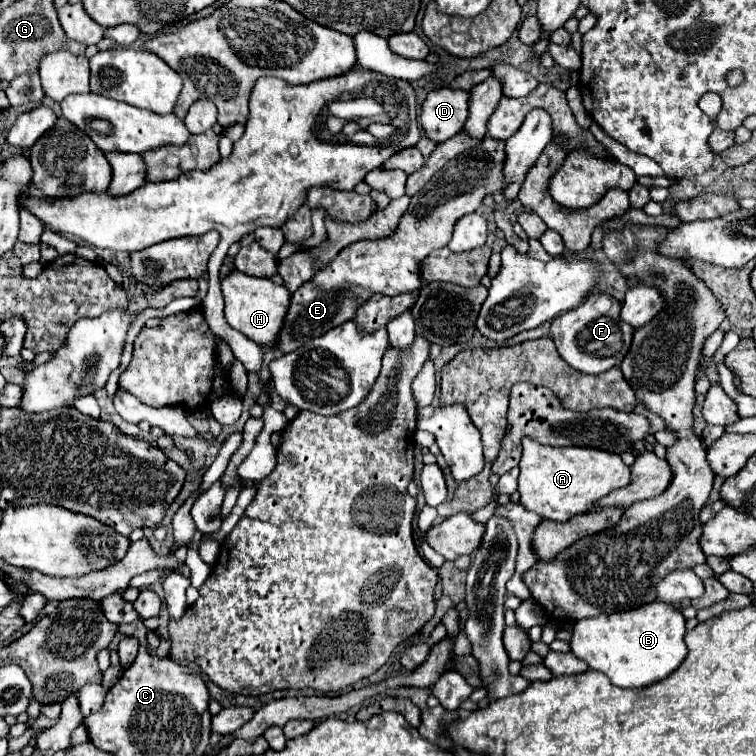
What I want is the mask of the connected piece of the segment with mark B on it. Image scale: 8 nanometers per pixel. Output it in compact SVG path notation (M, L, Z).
M654 600L654 602L650 602L646 606L638 606L634 610L626 610L626 612L618 612L618 614L610 614L610 616L600 614L598 618L584 618L584 620L576 622L574 630L572 630L570 648L592 670L604 672L612 680L612 684L616 684L620 688L644 688L658 680L664 680L688 656L688 648L684 644L684 634L686 634L684 624L686 624L686 620L678 610L674 610L670 604L664 604L662 600Z

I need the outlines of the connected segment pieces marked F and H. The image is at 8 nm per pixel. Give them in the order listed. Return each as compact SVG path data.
M588 294L578 308L554 318L550 330L562 360L584 374L600 374L620 366L634 334L634 328L620 318L620 302L608 294Z
M232 272L222 280L222 294L224 294L226 322L260 348L274 350L278 332L282 332L282 324L290 308L292 294L286 290L286 286L278 286L268 278L254 278L242 272Z

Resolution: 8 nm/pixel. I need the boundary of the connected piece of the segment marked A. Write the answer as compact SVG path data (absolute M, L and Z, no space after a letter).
M530 438L522 440L522 446L524 450L518 480L520 502L526 510L536 512L546 520L566 522L576 514L592 510L596 502L608 496L612 490L630 484L630 468L618 454L578 446L552 448L542 446Z

